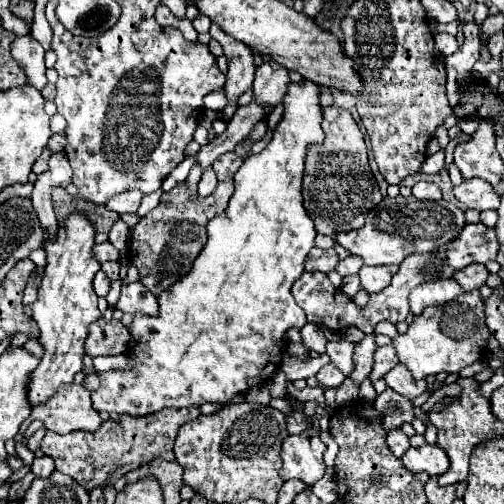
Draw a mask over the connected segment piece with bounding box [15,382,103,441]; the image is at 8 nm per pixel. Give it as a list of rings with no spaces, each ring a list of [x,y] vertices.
[[[63,384],[57,392],[41,406],[35,406],[29,418],[22,422],[16,441],[22,438],[24,432],[34,420],[41,420],[47,430],[69,434],[77,430],[95,432],[101,426],[101,418],[97,410],[91,406],[91,394],[81,384]]]

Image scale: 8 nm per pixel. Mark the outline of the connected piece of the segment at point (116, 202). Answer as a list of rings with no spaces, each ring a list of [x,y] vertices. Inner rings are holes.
[[[129,190],[125,194],[113,196],[107,202],[107,208],[113,210],[113,212],[117,212],[119,216],[123,216],[123,214],[137,214],[139,204],[141,204],[141,198],[143,198],[143,194],[139,190]]]

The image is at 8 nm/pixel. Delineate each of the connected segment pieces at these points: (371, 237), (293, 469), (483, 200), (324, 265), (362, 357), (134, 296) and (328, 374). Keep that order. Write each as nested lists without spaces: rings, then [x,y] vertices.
[[[413,196],[403,198],[383,198],[379,206],[375,206],[365,220],[361,230],[351,230],[337,236],[337,242],[347,248],[351,254],[363,258],[369,266],[381,264],[401,264],[403,258],[415,252],[429,252],[435,248],[435,238],[457,238],[465,226],[463,210],[439,200],[439,202],[421,202]]]
[[[307,428],[297,436],[287,436],[281,448],[281,478],[301,480],[307,486],[315,484],[325,474],[325,454],[327,446],[321,442],[315,428]]]
[[[479,178],[463,180],[459,186],[453,188],[453,194],[465,208],[475,208],[475,210],[499,208],[499,196],[493,192],[489,182],[479,180]]]
[[[311,248],[311,252],[305,258],[305,270],[307,272],[323,272],[329,274],[331,270],[335,270],[335,266],[339,264],[339,256],[335,252],[335,248],[329,250],[321,250],[321,248]]]
[[[375,334],[365,336],[361,342],[355,344],[355,354],[353,354],[353,372],[349,374],[349,380],[353,384],[361,384],[367,376],[369,370],[373,366],[373,352],[375,352],[375,342],[373,342]]]
[[[133,282],[133,284],[125,284],[121,288],[121,296],[119,296],[119,302],[115,308],[119,308],[125,314],[155,316],[157,314],[157,298],[141,282]]]
[[[327,364],[323,366],[319,372],[317,372],[317,384],[319,386],[327,386],[327,384],[341,384],[345,380],[343,372],[339,368],[335,368],[333,364]]]

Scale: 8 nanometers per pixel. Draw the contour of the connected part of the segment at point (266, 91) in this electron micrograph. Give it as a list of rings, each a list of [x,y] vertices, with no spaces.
[[[271,60],[259,64],[253,82],[253,100],[261,102],[267,110],[275,108],[285,96],[287,82],[289,82],[287,68],[283,68],[281,64]]]

